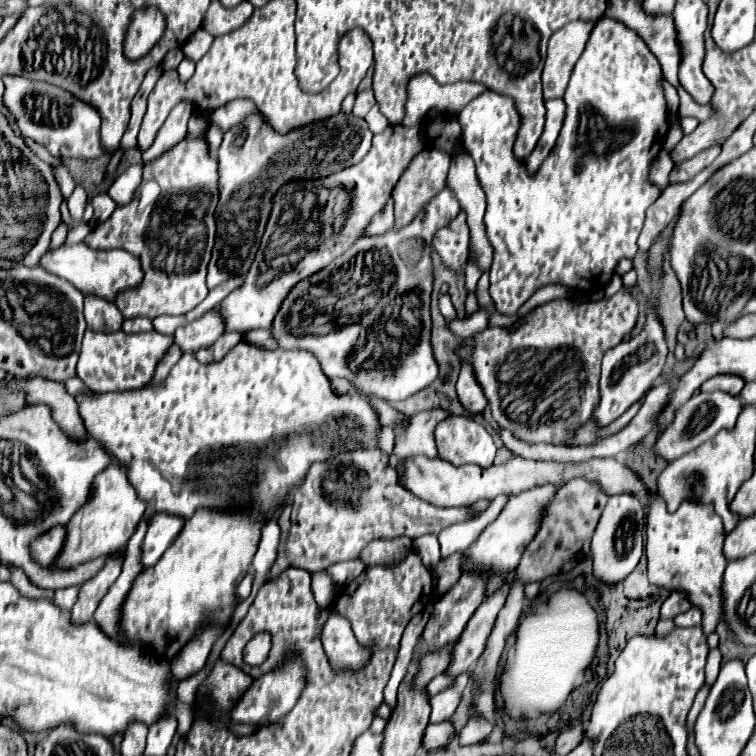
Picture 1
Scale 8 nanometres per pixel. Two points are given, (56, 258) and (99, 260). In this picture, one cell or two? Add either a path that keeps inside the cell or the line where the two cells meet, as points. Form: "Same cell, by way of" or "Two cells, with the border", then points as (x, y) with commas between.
Same cell, by way of (95, 274)

